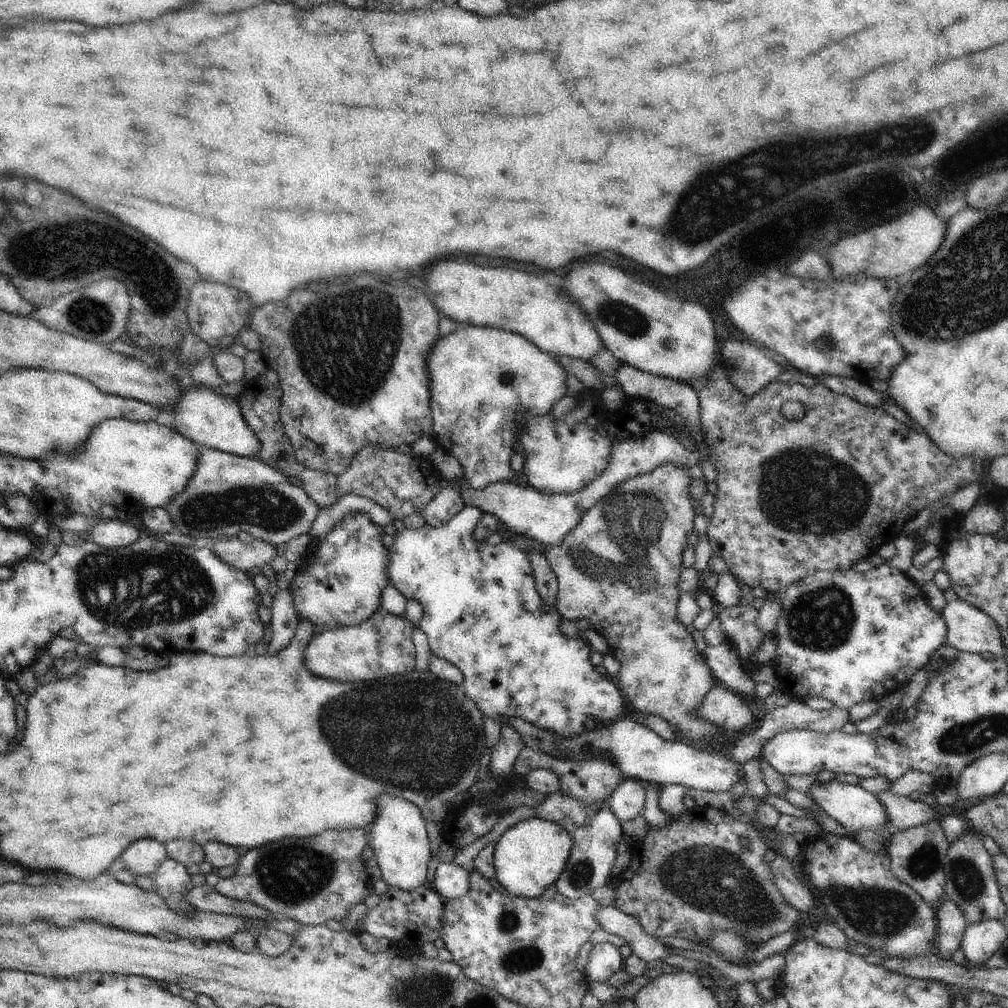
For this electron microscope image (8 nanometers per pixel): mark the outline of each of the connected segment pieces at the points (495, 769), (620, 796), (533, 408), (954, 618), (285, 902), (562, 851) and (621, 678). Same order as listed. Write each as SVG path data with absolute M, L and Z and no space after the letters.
M504 724L500 728L498 743L490 749L489 769L496 776L510 775L518 755L524 750L525 741L514 727Z
M620 780L616 790L608 798L610 810L620 822L638 818L645 811L646 790L643 781Z
M469 326L441 337L428 354L430 378L430 410L432 411L432 438L436 444L454 456L462 468L464 478L474 490L484 490L489 484L504 478L512 479L520 473L511 467L512 446L520 432L520 422L534 416L546 416L552 406L565 396L568 375L552 354L538 350L520 334L490 327Z
M964 600L948 602L940 612L946 622L947 644L968 653L992 652L1005 656L1004 640L998 624L982 610Z
M365 829L327 830L324 834L310 836L304 840L286 838L280 842L249 849L243 852L240 866L235 874L221 879L216 884L215 890L232 900L250 902L274 914L292 918L303 925L322 926L329 920L341 922L347 918L348 908L355 904L364 904L365 899L373 895L373 878L362 859L364 848L369 845L369 837Z
M531 817L507 829L493 854L496 879L514 897L536 898L553 886L568 862L573 837L561 822Z
M662 464L650 474L634 476L624 484L618 484L609 495L582 514L578 526L562 538L562 544L542 544L542 549L558 580L558 612L567 620L588 620L594 631L604 637L609 654L620 662L615 681L623 697L628 698L638 712L658 714L665 718L680 741L700 748L714 746L720 750L722 746L731 749L734 742L742 737L742 731L729 733L710 724L706 718L694 716L708 692L714 688L714 676L704 655L694 646L686 626L676 620L680 598L678 581L684 568L684 549L690 530L693 530L695 516L690 498L693 478L687 470L682 466Z

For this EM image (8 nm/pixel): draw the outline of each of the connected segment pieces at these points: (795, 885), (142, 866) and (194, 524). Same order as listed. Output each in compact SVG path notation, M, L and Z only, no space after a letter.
M778 850L775 853L774 863L771 865L772 882L776 884L778 892L782 894L784 902L788 902L792 908L809 912L814 906L814 895L805 881L795 873L793 863L784 858L784 854Z
M138 840L126 848L122 854L124 869L132 873L132 876L154 877L155 872L167 859L167 850L157 840Z
M199 446L198 468L194 476L164 508L173 518L176 532L189 534L195 541L220 536L236 538L240 532L247 532L254 539L281 549L292 538L310 532L321 506L300 486L292 484L280 470L266 466L256 457L242 457Z

